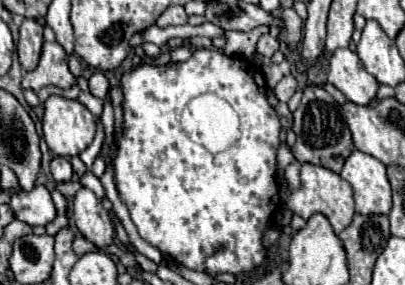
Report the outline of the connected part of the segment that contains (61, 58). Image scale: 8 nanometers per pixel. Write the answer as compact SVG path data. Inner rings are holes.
M45 41L39 65L23 77L21 87L23 87L23 91L33 89L35 93L39 93L43 87L49 87L49 85L67 89L73 83L75 83L75 77L71 75L69 67L67 67L67 55L65 55L63 47L59 43Z

